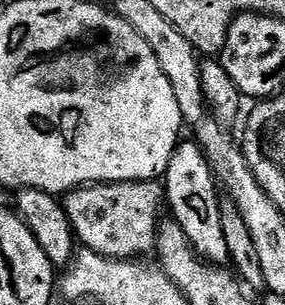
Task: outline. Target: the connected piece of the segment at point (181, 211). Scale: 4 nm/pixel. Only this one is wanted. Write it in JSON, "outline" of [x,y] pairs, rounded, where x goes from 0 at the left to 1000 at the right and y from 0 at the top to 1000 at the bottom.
{"outline":[[[646,456],[618,479],[618,505],[604,511],[596,548],[568,584],[568,603],[600,721],[621,725],[639,757],[653,757],[653,784],[667,784],[691,843],[751,869],[796,872],[804,849],[793,780],[779,761],[775,649],[758,646],[765,584],[730,544],[716,492],[684,459]]]}

